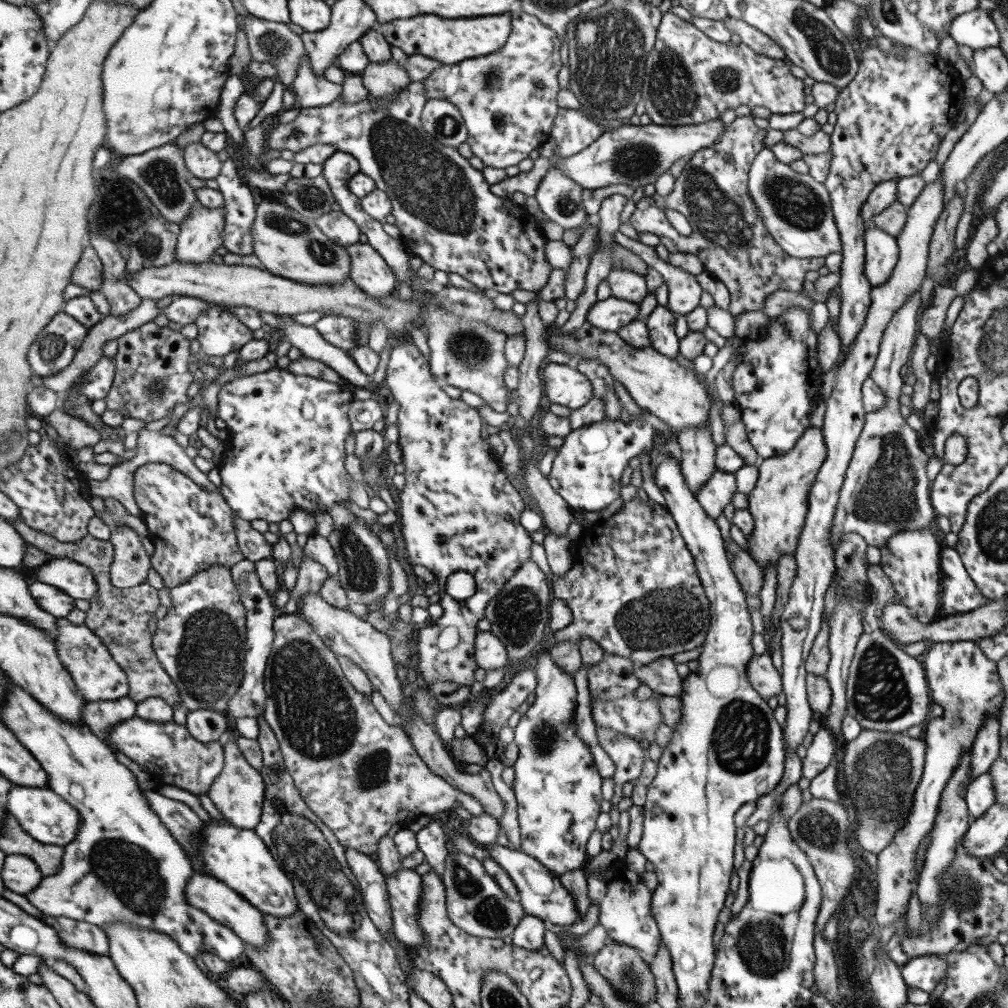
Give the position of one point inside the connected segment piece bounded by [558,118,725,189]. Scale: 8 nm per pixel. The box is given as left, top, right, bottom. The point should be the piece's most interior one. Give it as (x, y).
(627, 154)

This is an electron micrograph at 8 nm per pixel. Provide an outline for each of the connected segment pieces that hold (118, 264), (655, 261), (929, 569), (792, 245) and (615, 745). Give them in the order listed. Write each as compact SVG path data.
M91 233L91 246L104 262L104 285L101 292L110 305L110 314L123 316L139 308L143 298L129 283L128 259L124 253L119 252L117 243Z
M619 231L612 232L614 242L636 254L646 266L656 270L667 285L666 307L676 316L691 312L699 304L701 287L694 280L694 276L675 268L657 257L654 247L648 247L639 241L625 237Z
M928 528L921 530L900 530L889 537L879 548L879 568L889 578L895 596L906 607L915 610L921 622L931 621L940 598L940 547Z
M771 146L761 148L755 155L748 170L746 189L757 207L758 219L765 225L767 232L785 254L793 258L823 258L832 252L840 252L840 236L832 217L828 192L808 173L797 173L790 169L789 165L779 162L771 152Z
M595 727L595 734L601 750L614 764L612 780L615 788L609 801L617 806L622 797L622 784L637 779L641 772L643 753L635 739L615 733L613 729Z

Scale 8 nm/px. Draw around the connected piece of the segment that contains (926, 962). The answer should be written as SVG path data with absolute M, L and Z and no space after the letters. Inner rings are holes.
M924 955L911 958L901 966L900 972L906 986L930 993L937 982L946 977L946 969L944 956Z

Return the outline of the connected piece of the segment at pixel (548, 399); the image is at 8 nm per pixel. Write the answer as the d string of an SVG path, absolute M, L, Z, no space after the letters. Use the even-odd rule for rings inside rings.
M547 364L540 370L544 404L559 404L571 410L585 406L593 398L591 383L573 365Z

